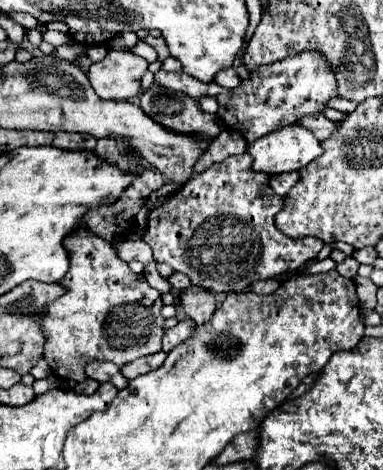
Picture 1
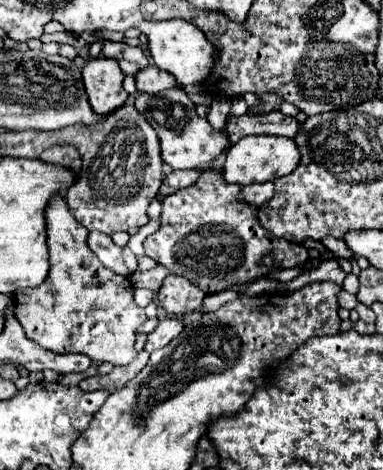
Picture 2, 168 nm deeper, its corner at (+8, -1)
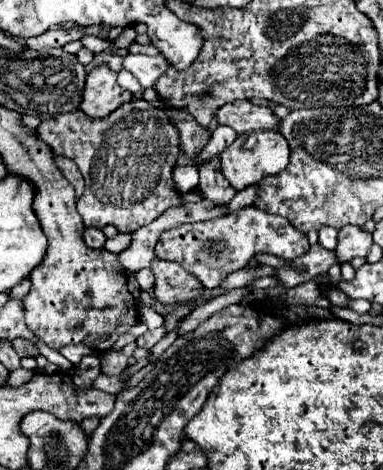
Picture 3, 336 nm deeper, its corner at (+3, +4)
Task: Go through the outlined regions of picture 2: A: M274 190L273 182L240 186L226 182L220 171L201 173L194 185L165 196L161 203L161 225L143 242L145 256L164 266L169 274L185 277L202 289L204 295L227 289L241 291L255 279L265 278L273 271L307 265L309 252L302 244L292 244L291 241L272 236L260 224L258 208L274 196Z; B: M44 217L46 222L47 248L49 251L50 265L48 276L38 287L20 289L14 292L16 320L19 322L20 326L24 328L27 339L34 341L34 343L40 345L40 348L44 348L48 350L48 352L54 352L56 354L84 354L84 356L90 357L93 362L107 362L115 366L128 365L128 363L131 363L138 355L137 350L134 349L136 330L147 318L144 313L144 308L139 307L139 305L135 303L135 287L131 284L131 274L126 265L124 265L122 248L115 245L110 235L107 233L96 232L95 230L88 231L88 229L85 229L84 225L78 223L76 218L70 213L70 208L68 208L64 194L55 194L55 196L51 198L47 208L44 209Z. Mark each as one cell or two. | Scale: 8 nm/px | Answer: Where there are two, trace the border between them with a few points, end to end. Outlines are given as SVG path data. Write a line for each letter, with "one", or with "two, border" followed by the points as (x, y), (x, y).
A: two, border (242, 186), (238, 198), (257, 208)
B: two, border (89, 231), (86, 237), (88, 248), (104, 265), (117, 274), (126, 276), (129, 279)

